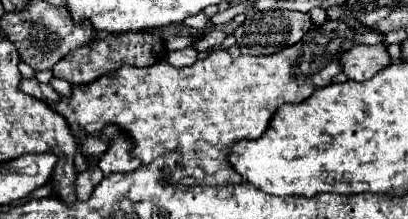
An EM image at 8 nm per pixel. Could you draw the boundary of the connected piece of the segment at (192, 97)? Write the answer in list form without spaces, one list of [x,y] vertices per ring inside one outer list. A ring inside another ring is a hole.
[[[327,20],[319,28],[309,30],[305,38],[281,52],[269,56],[239,56],[231,58],[227,50],[213,50],[205,60],[197,60],[193,66],[175,68],[169,62],[157,62],[153,66],[135,68],[135,66],[121,66],[115,72],[109,72],[89,86],[73,86],[71,96],[67,98],[71,106],[71,128],[83,128],[85,138],[81,140],[83,156],[101,158],[107,150],[107,142],[101,138],[101,130],[109,124],[117,126],[125,134],[135,140],[133,154],[143,162],[149,164],[157,156],[167,152],[179,152],[179,170],[171,172],[171,184],[241,184],[243,178],[231,170],[227,162],[227,154],[231,146],[239,140],[255,140],[259,138],[267,126],[271,116],[281,104],[295,104],[307,100],[317,88],[329,86],[333,76],[341,72],[339,58],[353,46],[353,34],[345,22],[341,20]]]

